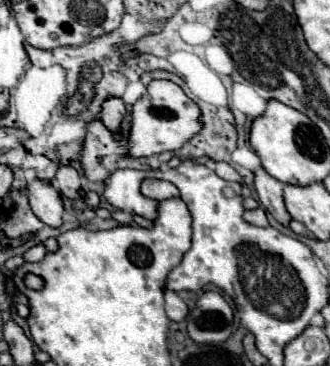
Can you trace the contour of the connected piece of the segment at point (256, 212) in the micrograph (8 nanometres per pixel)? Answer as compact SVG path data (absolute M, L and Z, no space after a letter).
M261 207L251 209L251 211L245 211L245 221L253 223L253 225L261 225L261 227L269 225L267 223L267 215L265 215L265 209L261 209Z

